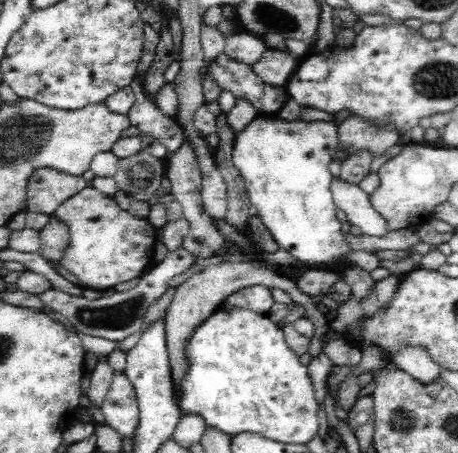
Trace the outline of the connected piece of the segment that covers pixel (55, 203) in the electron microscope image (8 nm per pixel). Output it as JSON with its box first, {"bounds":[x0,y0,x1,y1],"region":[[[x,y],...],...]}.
{"bounds":[27,167,87,216],"region":[[[39,167],[27,179],[28,212],[53,216],[67,199],[86,187],[87,180],[83,176]]]}

